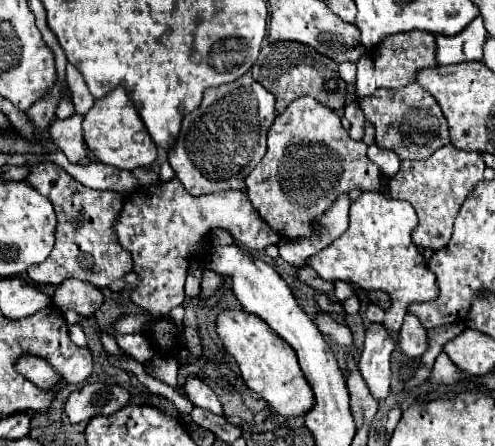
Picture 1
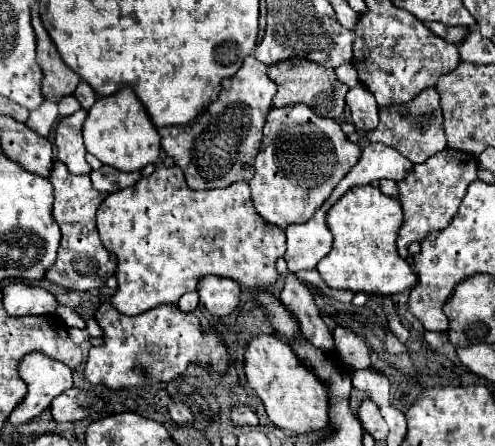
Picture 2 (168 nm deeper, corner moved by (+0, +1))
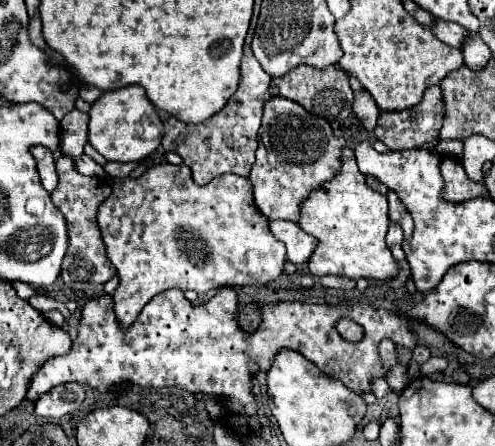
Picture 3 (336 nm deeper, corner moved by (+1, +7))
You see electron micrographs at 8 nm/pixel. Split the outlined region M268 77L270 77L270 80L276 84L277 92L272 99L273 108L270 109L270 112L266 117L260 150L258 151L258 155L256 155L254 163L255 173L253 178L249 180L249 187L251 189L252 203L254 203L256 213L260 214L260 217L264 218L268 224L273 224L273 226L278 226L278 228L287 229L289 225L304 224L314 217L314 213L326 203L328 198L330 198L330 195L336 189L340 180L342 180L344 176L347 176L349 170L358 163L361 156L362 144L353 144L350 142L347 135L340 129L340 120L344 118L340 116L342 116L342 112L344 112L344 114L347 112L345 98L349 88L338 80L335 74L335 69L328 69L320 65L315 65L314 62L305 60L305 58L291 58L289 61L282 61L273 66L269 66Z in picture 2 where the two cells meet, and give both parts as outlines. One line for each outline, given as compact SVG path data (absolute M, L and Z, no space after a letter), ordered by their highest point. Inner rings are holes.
M291 58L289 61L282 61L268 67L268 77L276 84L277 92L272 99L273 107L281 108L283 106L293 106L301 104L309 106L312 113L320 117L328 117L334 121L340 121L346 114L347 107L345 103L348 87L338 80L335 69L315 65L314 62L305 60L305 58Z
M301 104L270 109L263 128L260 150L254 163L255 173L249 180L254 209L268 224L287 229L289 225L308 222L330 198L340 180L356 166L361 156L362 144L350 142L340 129L339 123L340 121L328 117L317 116L309 106Z

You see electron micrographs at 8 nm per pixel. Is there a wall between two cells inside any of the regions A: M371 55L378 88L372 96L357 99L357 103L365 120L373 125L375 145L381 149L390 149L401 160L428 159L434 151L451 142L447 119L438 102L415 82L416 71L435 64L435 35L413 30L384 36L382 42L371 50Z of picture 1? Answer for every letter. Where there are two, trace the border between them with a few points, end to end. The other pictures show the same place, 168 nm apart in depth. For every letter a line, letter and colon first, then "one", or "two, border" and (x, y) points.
A: two, border (414, 82), (412, 81), (399, 89), (378, 88)

